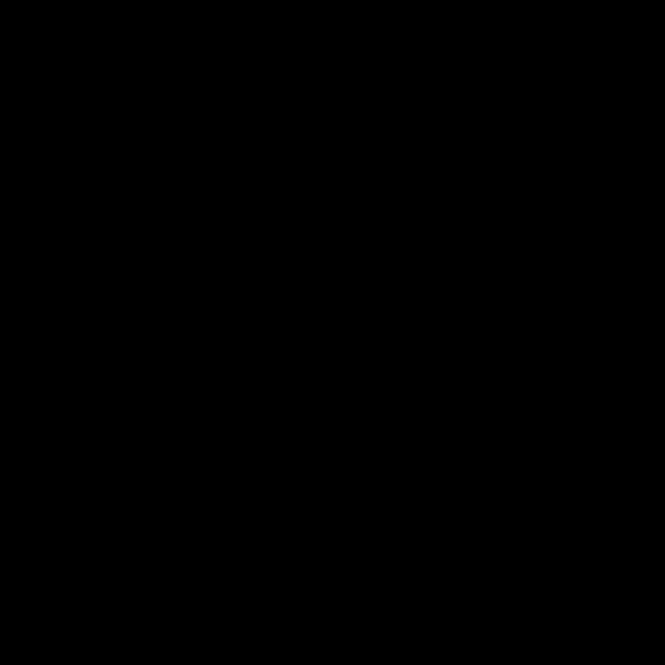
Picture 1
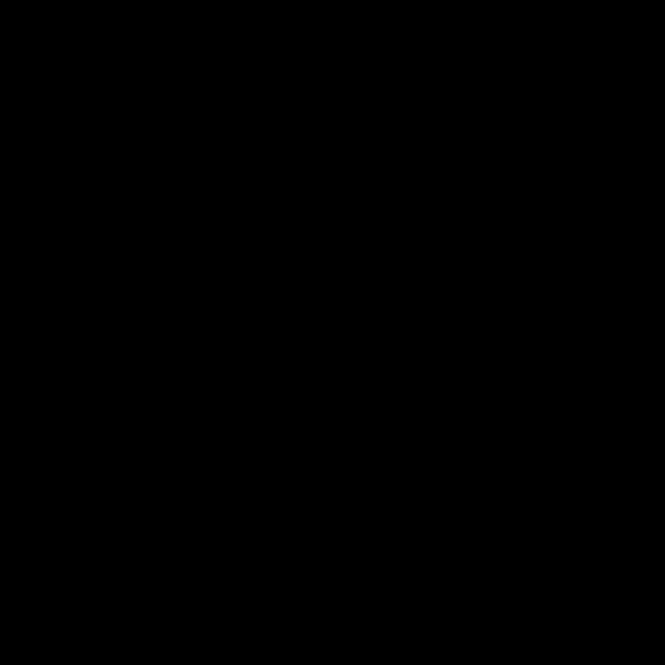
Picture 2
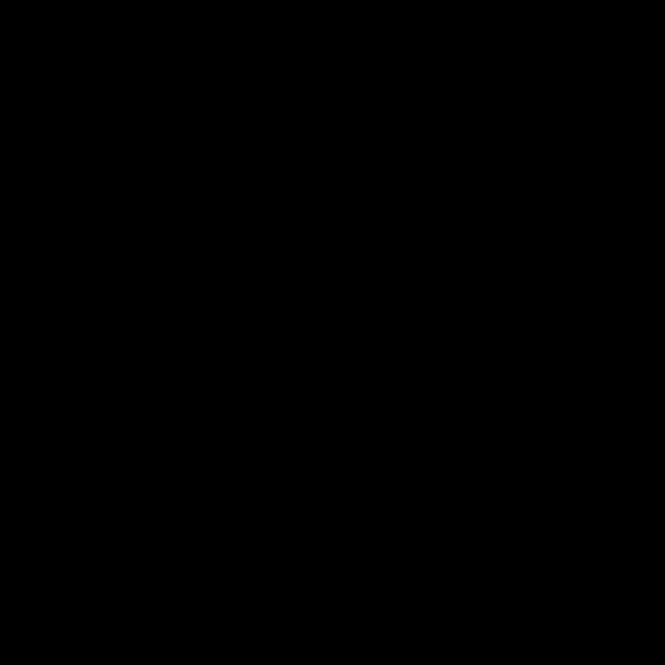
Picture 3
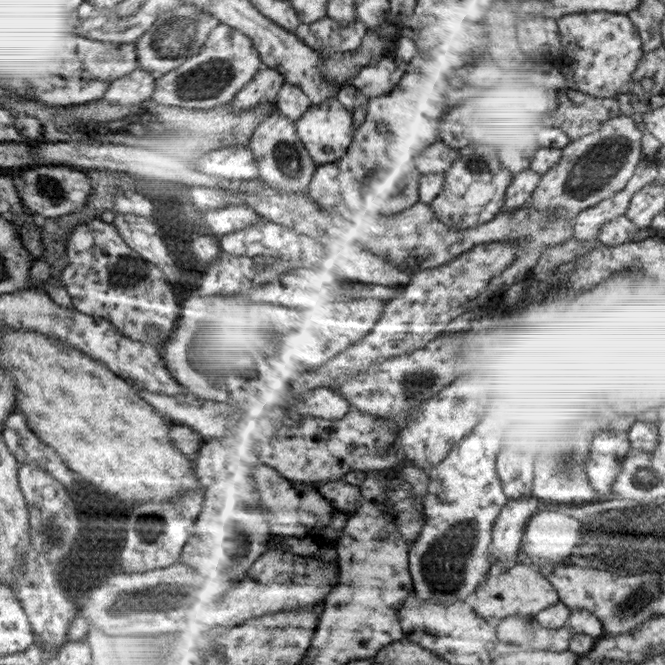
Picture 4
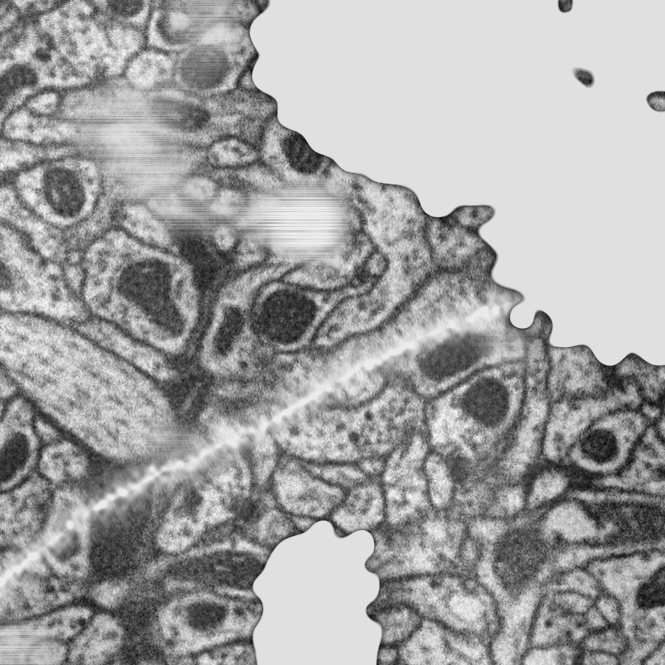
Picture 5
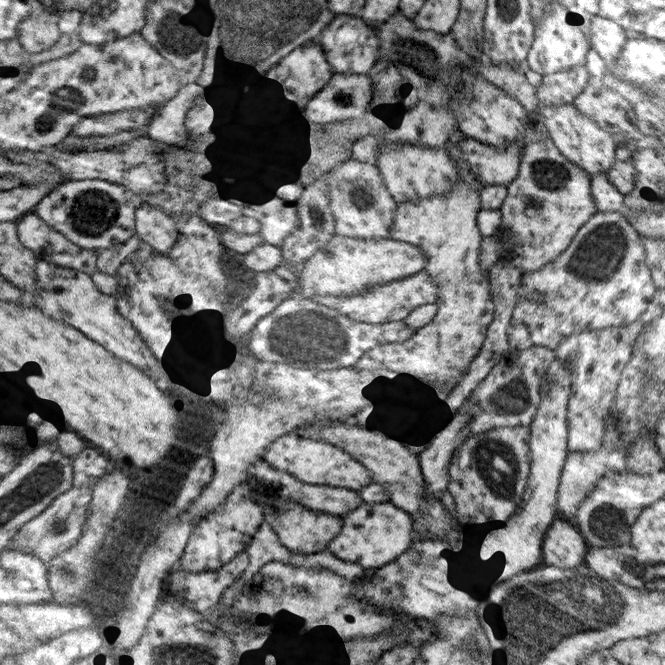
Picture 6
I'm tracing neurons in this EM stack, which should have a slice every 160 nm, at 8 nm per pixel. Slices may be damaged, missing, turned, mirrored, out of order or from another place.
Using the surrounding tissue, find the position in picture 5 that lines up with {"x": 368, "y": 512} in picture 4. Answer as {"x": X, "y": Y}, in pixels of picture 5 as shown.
{"x": 392, "y": 502}

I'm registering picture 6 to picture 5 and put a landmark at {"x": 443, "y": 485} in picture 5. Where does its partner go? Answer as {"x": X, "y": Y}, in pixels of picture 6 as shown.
{"x": 452, "y": 529}

